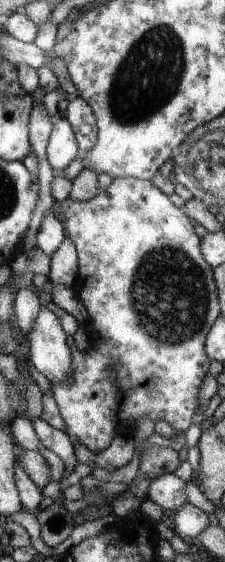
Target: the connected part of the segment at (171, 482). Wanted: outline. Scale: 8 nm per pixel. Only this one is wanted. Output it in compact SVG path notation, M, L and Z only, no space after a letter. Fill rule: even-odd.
M174 473L161 475L150 483L147 499L159 505L163 511L175 512L188 502L185 484Z

